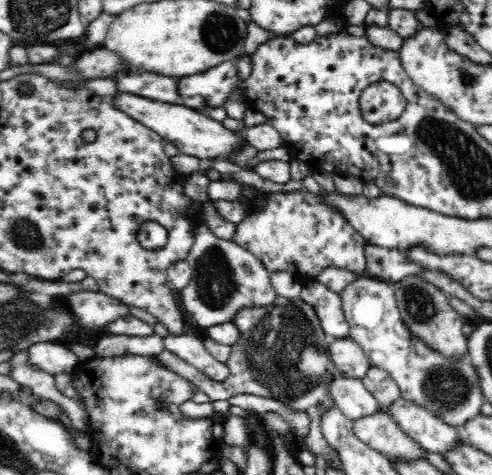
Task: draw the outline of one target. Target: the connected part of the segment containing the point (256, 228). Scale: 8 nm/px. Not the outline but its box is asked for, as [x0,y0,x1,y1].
[232,190,368,281]

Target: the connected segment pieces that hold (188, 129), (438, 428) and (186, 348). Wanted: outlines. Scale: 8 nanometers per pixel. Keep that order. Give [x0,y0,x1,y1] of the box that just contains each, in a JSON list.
[[110,91,246,160],[386,396,463,454],[163,333,230,382]]

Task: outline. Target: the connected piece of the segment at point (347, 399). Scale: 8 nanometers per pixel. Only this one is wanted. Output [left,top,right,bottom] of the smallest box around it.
[330,376,381,420]

